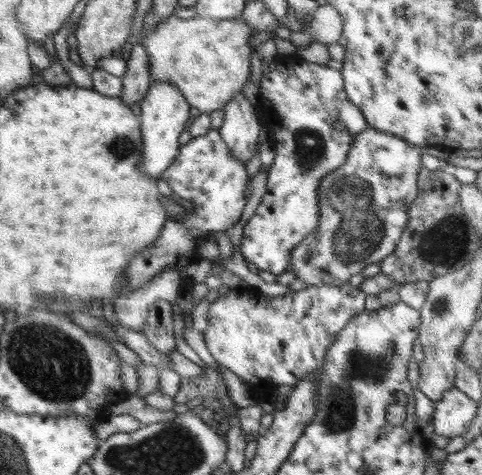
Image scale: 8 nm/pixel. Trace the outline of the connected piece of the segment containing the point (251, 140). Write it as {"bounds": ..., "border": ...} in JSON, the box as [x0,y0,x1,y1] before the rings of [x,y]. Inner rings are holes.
{"bounds":[218,91,262,165],"border":[[[239,91],[222,110],[225,112],[225,118],[218,130],[220,137],[232,151],[232,157],[246,165],[253,156],[262,127],[256,109],[243,92]]]}

